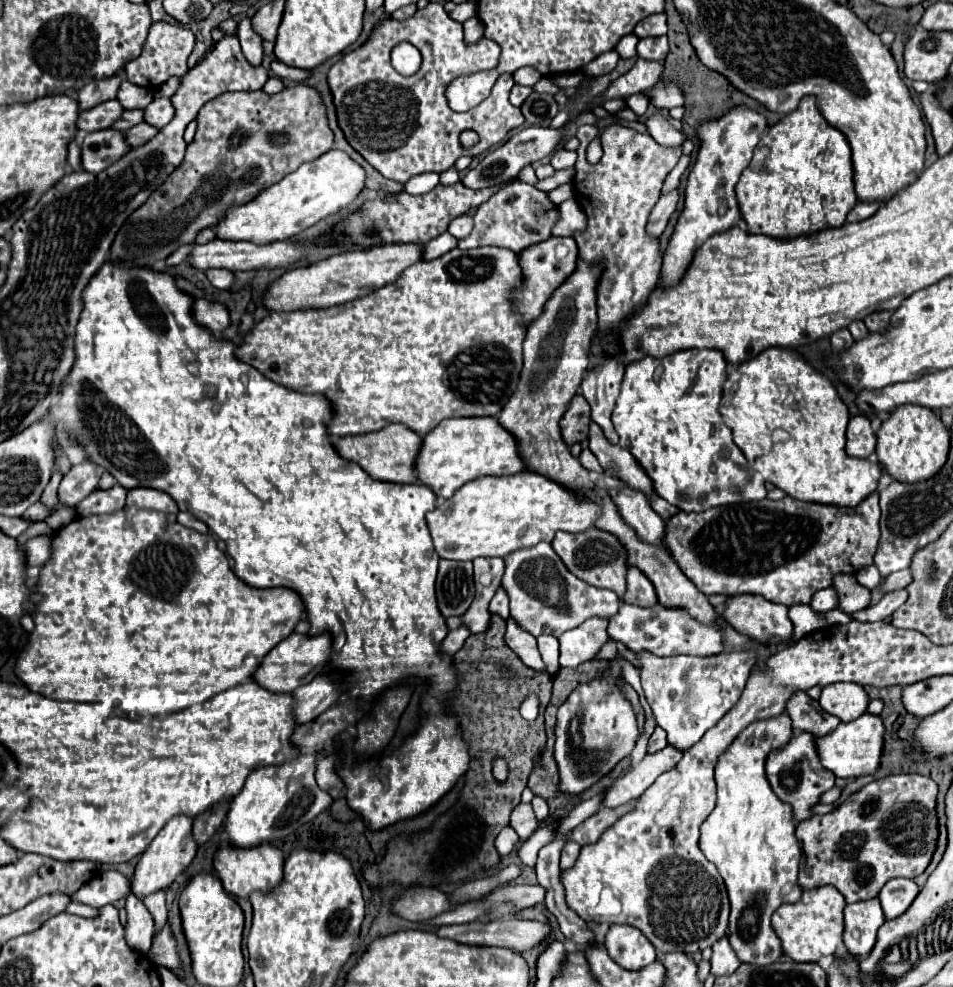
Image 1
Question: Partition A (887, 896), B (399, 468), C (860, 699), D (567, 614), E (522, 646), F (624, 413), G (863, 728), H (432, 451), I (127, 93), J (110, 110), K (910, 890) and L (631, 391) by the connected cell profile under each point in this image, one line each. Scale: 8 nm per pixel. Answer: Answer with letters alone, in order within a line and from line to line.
A K
B
C
D
E
F L
G
H
I
J

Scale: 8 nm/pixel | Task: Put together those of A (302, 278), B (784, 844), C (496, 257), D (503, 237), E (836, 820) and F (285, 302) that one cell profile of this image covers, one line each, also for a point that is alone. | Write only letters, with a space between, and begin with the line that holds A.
A F
B
C
D
E

